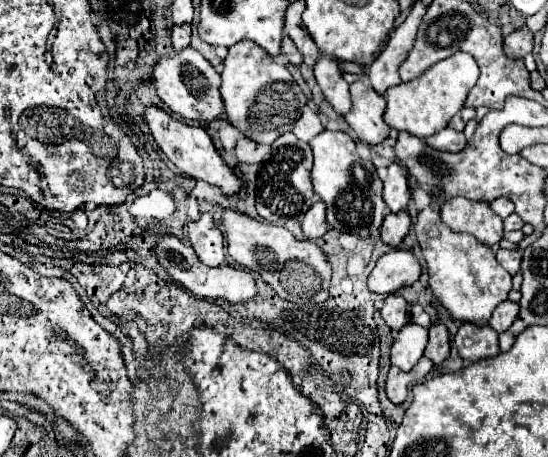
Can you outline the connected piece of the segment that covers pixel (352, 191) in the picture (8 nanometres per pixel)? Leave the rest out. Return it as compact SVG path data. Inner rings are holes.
M326 129L310 141L310 147L314 151L312 183L314 191L326 203L328 225L342 233L358 235L362 239L370 237L372 231L380 229L388 213L382 199L382 179L378 177L374 165L358 155L356 143L348 133Z

